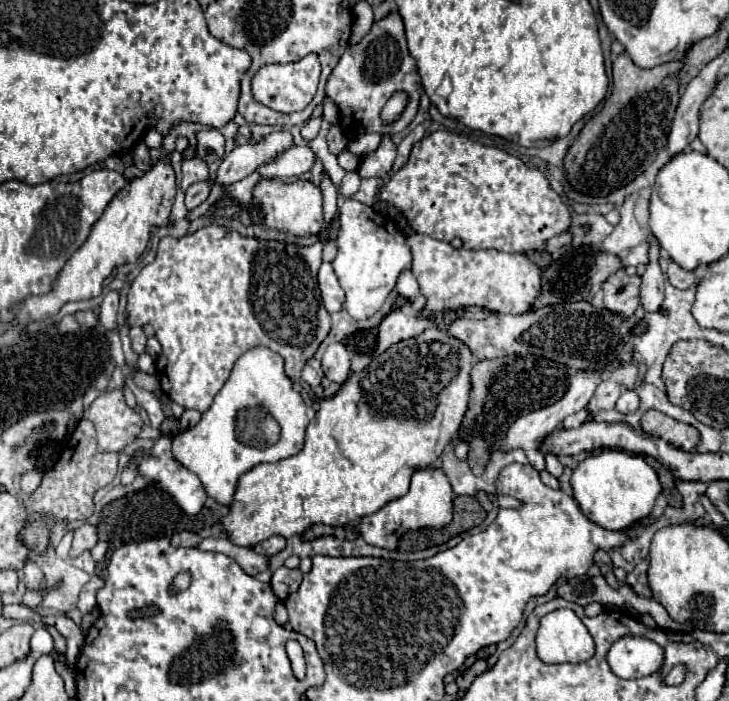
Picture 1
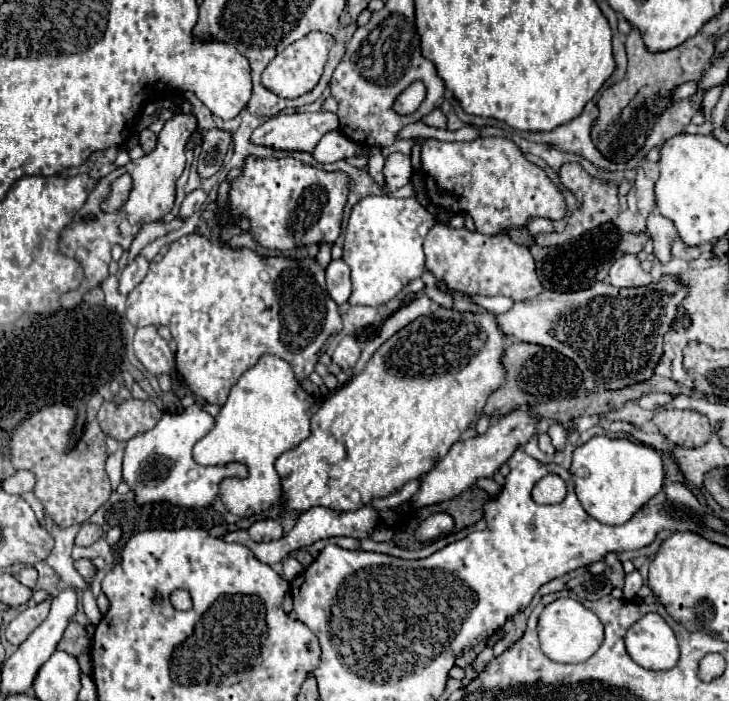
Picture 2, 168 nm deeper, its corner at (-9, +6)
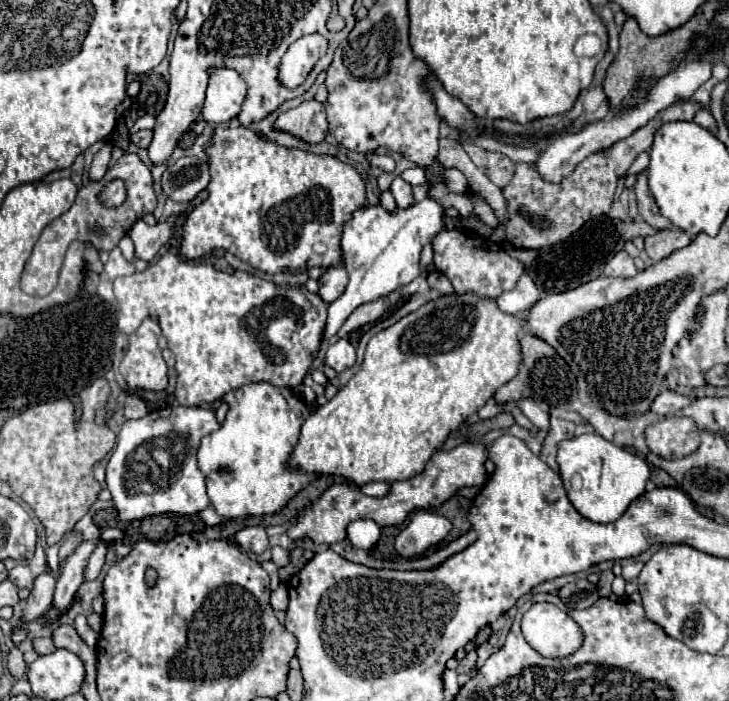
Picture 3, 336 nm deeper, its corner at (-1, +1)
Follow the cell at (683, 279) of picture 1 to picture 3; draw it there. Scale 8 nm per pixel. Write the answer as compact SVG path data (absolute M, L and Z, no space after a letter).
M677 227L673 229L665 229L665 231L657 231L655 235L645 237L645 251L653 261L661 261L667 255L671 255L673 251L685 247L691 243L691 233L685 233Z

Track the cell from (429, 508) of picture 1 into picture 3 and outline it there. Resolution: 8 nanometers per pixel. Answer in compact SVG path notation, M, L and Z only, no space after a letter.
M371 481L371 483L365 483L361 487L361 491L365 495L371 495L371 497L383 497L389 491L389 483L385 483L385 481Z

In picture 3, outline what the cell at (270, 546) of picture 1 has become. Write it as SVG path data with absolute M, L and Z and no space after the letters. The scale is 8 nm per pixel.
M245 527L235 533L235 541L243 551L255 555L261 555L265 549L269 549L269 539L263 527Z

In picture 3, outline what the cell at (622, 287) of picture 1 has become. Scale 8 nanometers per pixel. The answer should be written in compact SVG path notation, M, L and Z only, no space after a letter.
M619 251L603 269L605 275L609 277L635 277L637 275L637 267L633 263L633 259L629 257L627 251Z

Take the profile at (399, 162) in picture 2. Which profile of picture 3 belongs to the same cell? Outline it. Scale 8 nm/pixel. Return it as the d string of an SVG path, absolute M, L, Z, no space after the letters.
M395 177L393 179L393 183L391 183L391 193L393 193L393 197L395 197L395 201L397 201L397 205L401 207L401 209L407 209L409 205L413 205L413 191L411 191L411 185L409 183L405 183L401 177Z

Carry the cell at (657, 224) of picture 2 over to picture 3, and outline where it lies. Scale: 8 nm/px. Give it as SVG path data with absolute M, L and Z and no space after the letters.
M641 171L637 173L637 181L635 181L635 193L637 193L637 203L639 203L639 215L643 221L647 221L649 225L653 225L655 229L671 229L671 221L661 217L655 197L651 195L649 187L647 187L647 173Z

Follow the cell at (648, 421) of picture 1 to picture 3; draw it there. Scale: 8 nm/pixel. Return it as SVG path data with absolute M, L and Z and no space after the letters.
M665 417L647 427L645 441L651 453L663 459L681 459L697 451L699 429L689 417Z

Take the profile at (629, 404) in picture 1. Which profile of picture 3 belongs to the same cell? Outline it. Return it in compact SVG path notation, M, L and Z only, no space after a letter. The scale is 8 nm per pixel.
M665 389L665 391L661 391L661 393L657 395L657 399L653 401L651 411L657 413L657 415L673 415L673 413L685 409L685 405L691 405L691 403L693 403L691 397L679 395L679 393L675 393L675 391Z

